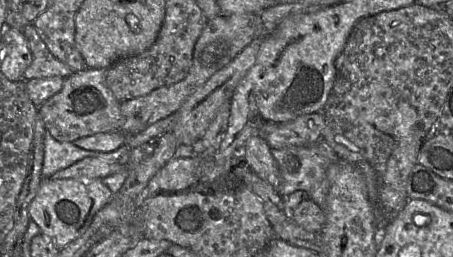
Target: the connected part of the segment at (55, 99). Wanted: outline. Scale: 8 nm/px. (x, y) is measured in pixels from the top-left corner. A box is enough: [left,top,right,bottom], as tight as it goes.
[38,68,122,142]

